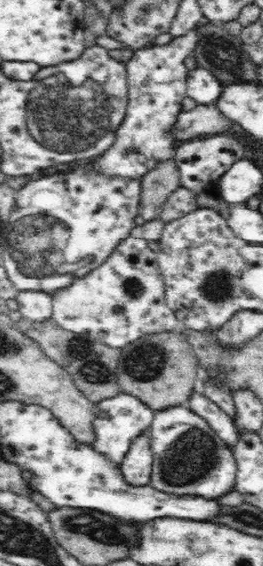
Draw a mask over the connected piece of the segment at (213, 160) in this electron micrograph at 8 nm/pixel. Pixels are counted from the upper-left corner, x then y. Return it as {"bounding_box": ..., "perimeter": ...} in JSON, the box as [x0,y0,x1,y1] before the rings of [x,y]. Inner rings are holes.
{"bounding_box":[174,134,246,210],"perimeter":[[[222,134],[207,135],[203,139],[180,144],[175,149],[174,157],[180,168],[181,186],[195,193],[195,198],[198,199],[197,207],[215,210],[218,205],[216,198],[219,197],[215,189],[215,181],[222,177],[235,161],[246,157],[246,145],[234,137],[226,137]]]}

